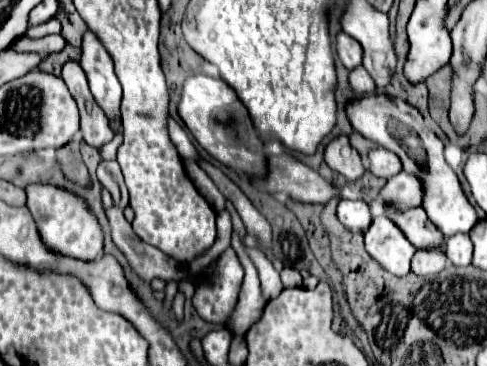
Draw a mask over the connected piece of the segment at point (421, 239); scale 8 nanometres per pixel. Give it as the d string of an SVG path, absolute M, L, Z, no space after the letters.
M384 203L382 207L384 207L386 217L396 223L396 227L406 235L408 241L412 241L412 245L416 249L442 247L444 245L444 235L428 219L424 207L410 207L404 211L392 207L392 203Z

